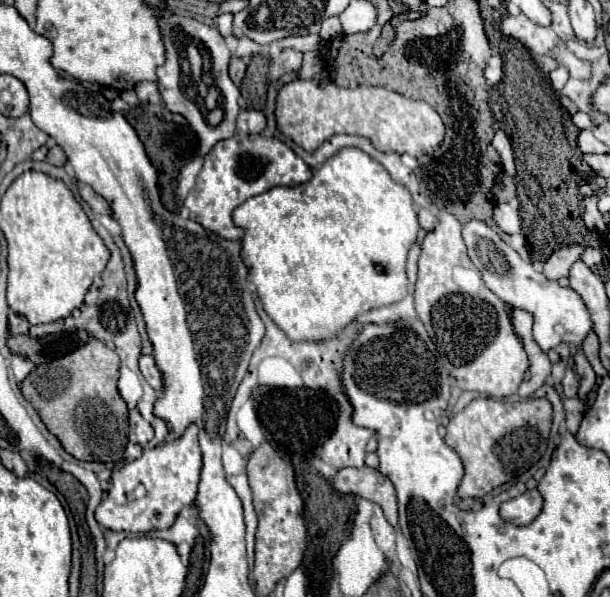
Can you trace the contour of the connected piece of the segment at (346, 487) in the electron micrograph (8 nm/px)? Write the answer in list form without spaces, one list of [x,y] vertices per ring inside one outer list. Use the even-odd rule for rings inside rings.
[[[363,466],[363,468],[343,468],[337,472],[333,486],[343,494],[357,494],[379,504],[389,520],[389,508],[397,508],[395,486],[389,478],[385,478],[379,470]]]

